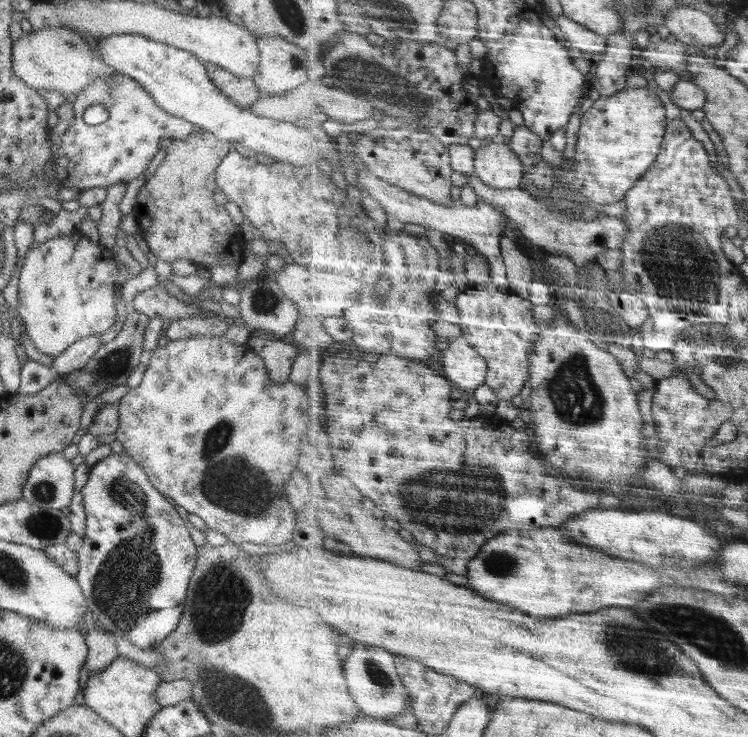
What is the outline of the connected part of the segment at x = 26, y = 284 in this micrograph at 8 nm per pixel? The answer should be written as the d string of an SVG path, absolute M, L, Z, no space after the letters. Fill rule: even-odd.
M79 231L32 243L18 280L18 309L27 335L37 350L56 358L70 345L87 337L102 335L116 323L116 299L126 282L126 266L114 260L110 250L90 241Z

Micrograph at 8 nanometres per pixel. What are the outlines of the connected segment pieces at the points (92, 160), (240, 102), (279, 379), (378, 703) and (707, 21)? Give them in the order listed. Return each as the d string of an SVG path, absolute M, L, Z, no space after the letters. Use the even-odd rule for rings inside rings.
M114 75L109 81L94 79L71 103L75 121L62 135L62 143L56 145L50 140L51 157L43 171L24 184L16 185L14 191L45 186L49 180L81 192L90 188L107 188L118 182L126 184L144 174L162 139L186 140L190 133L197 130L191 122L162 110L141 84L124 75ZM94 104L102 104L109 114L106 122L96 126L82 120L84 110Z
M205 62L208 76L231 101L241 109L249 109L258 100L259 88L251 78L244 78Z
M252 335L246 345L263 358L267 375L274 384L282 384L290 380L293 360L300 352L304 352L296 344L282 337Z
M354 642L352 646L354 652L346 662L346 676L350 680L350 690L362 707L363 714L390 720L407 710L412 712L413 696L400 676L397 655L390 649L366 646L362 642Z
M691 6L671 10L664 26L671 30L673 39L688 45L709 48L720 46L726 40L726 33L714 22L712 15Z

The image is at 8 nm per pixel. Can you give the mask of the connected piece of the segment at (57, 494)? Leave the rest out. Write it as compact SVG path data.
M63 451L40 457L29 470L28 480L22 487L22 499L40 508L61 509L69 506L74 494L74 466L64 459Z

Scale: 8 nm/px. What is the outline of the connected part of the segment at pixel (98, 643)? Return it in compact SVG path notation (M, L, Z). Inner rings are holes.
M90 614L83 624L82 631L86 644L89 646L85 664L89 668L90 676L103 671L119 654L115 636L94 625Z

